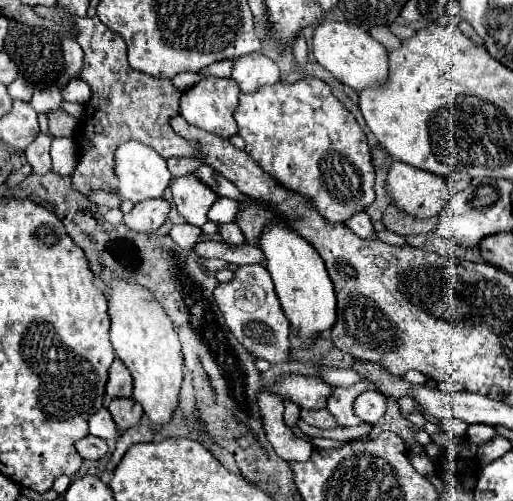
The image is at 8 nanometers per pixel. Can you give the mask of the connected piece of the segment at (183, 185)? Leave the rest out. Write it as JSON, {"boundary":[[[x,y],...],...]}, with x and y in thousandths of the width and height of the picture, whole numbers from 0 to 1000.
{"boundary":[[[372,347],[341,355],[333,379],[337,379],[337,403],[345,411],[345,423],[368,447],[396,451],[404,443],[404,419],[419,403],[423,387]]]}

